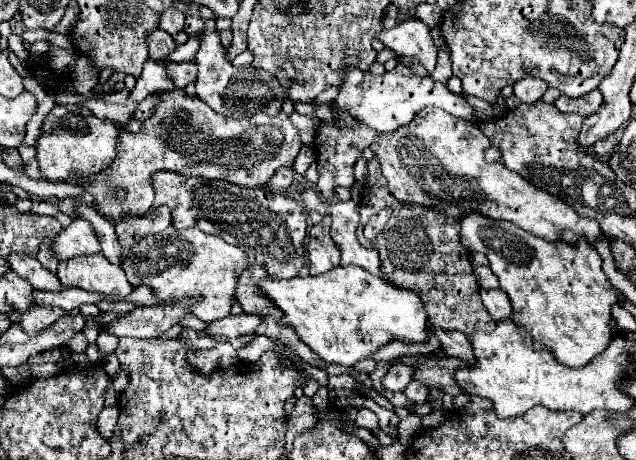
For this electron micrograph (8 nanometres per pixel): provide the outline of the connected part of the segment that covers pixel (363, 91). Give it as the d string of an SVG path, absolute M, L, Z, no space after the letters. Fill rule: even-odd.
M399 64L395 70L381 76L373 76L371 72L363 72L359 68L343 68L343 84L339 84L339 94L333 100L333 106L337 112L347 112L361 118L363 124L377 132L393 132L399 126L409 124L413 116L427 106L437 106L451 116L477 122L461 94L457 96L449 92L445 84L435 82L431 76L415 76L405 64Z

